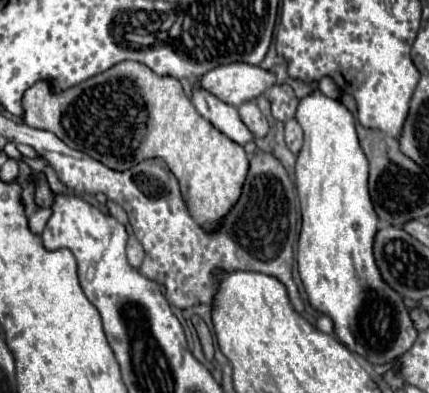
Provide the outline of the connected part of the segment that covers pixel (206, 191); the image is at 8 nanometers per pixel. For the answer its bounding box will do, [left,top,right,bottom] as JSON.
[23,60,249,230]

